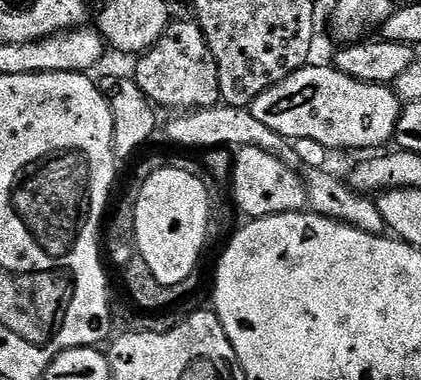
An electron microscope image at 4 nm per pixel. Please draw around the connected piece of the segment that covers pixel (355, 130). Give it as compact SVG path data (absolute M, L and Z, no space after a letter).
M310 63L305 66L304 69L295 71L287 79L283 79L278 85L272 85L267 91L263 91L263 95L259 95L253 100L251 111L255 115L255 119L259 119L259 123L265 124L267 127L271 127L271 131L275 131L281 137L287 137L294 142L300 143L300 141L314 141L317 145L322 145L325 149L369 149L365 151L377 151L385 145L394 140L397 132L397 120L401 117L401 110L403 108L403 102L396 92L390 86L387 85L372 85L371 83L363 83L359 79L351 79L347 75L343 75L335 67L330 67L328 64L316 65L316 63Z

